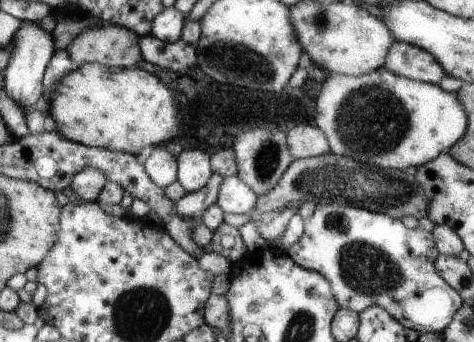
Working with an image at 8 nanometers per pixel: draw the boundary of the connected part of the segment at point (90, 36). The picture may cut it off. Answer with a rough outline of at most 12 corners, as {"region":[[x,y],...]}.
{"region":[[84,29],[65,50],[75,67],[130,69],[144,59],[135,30]]}

